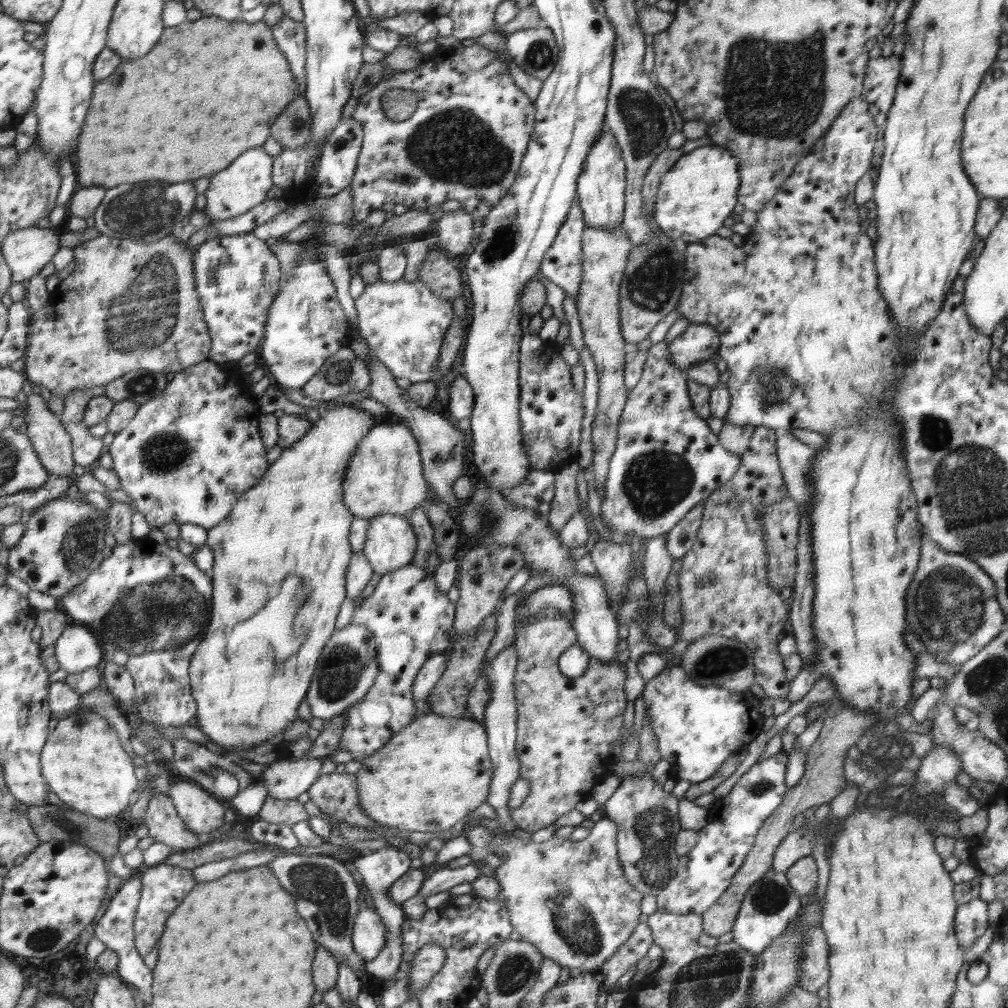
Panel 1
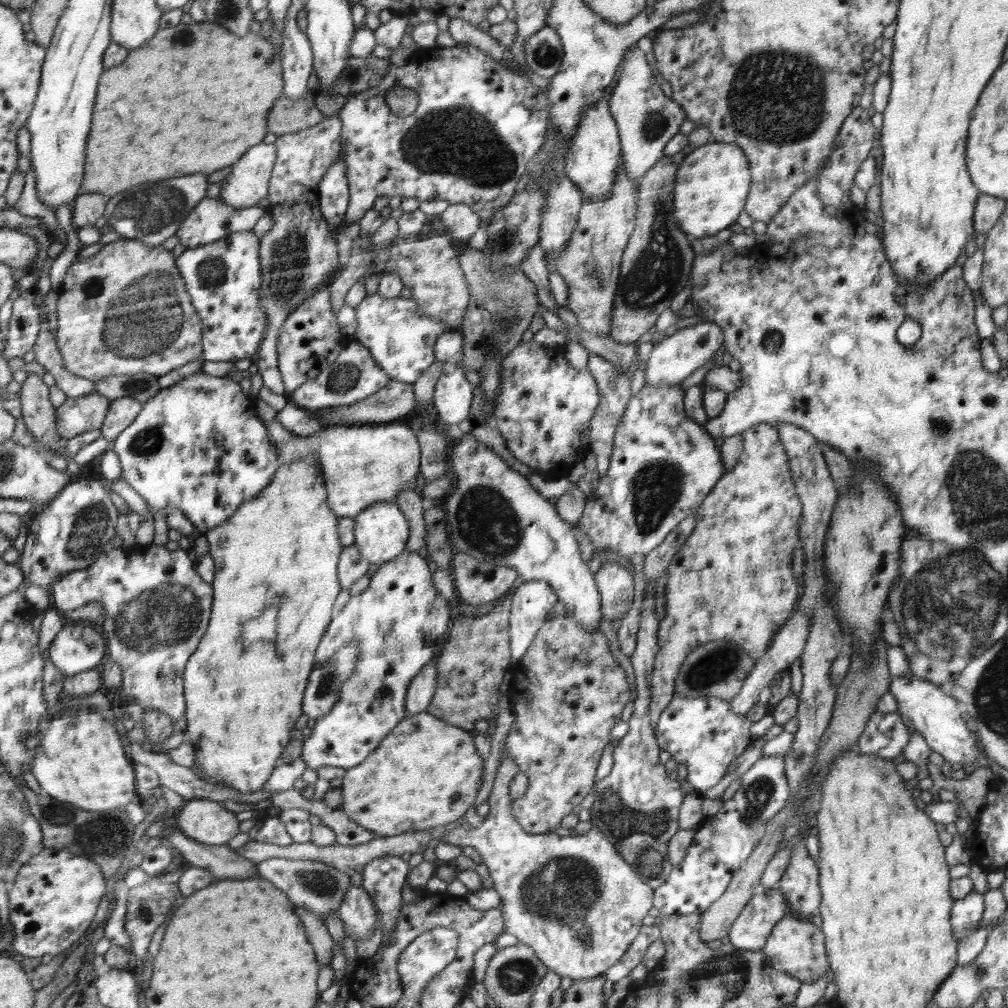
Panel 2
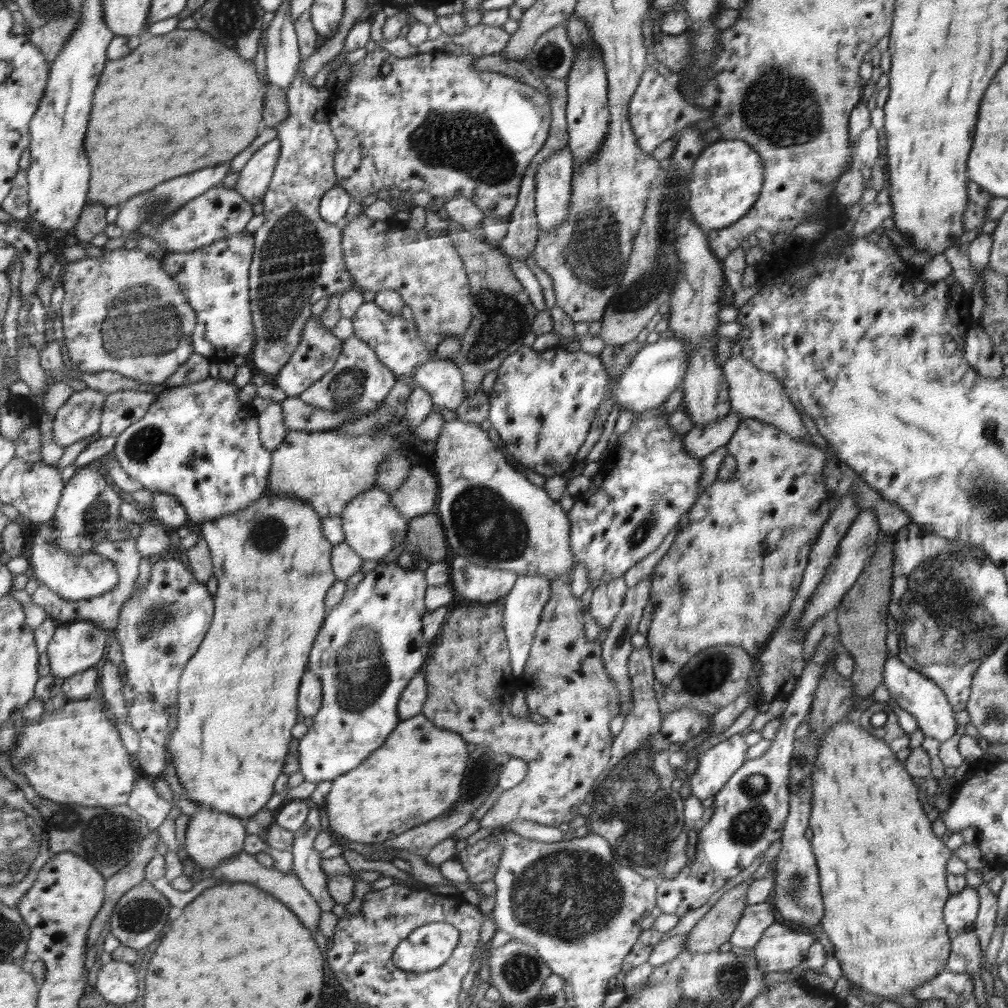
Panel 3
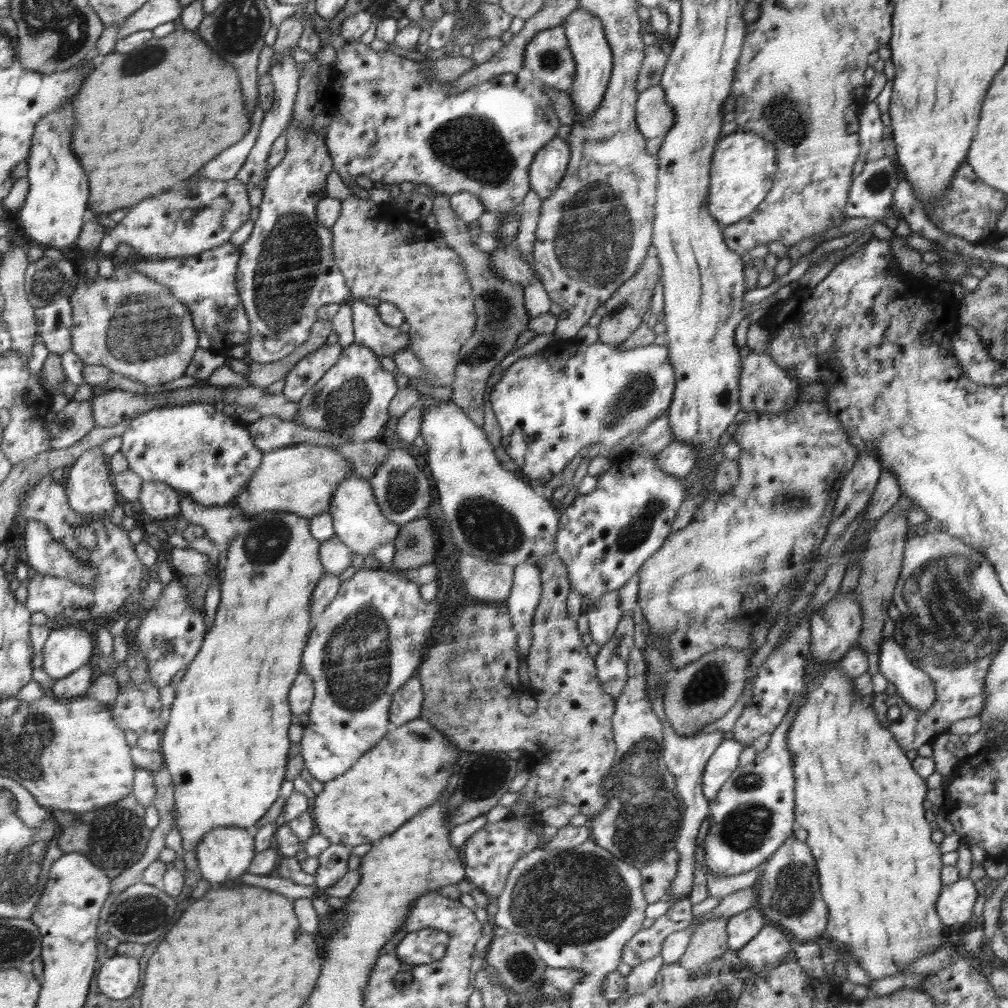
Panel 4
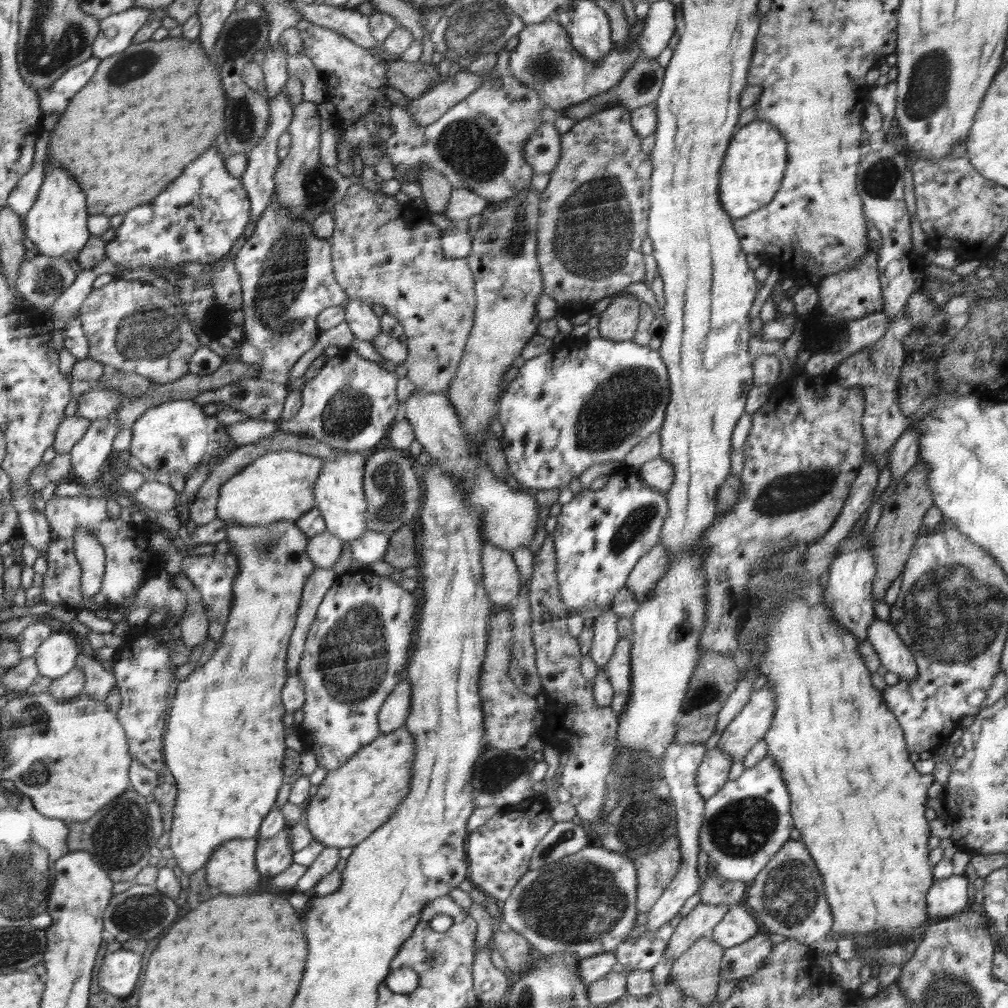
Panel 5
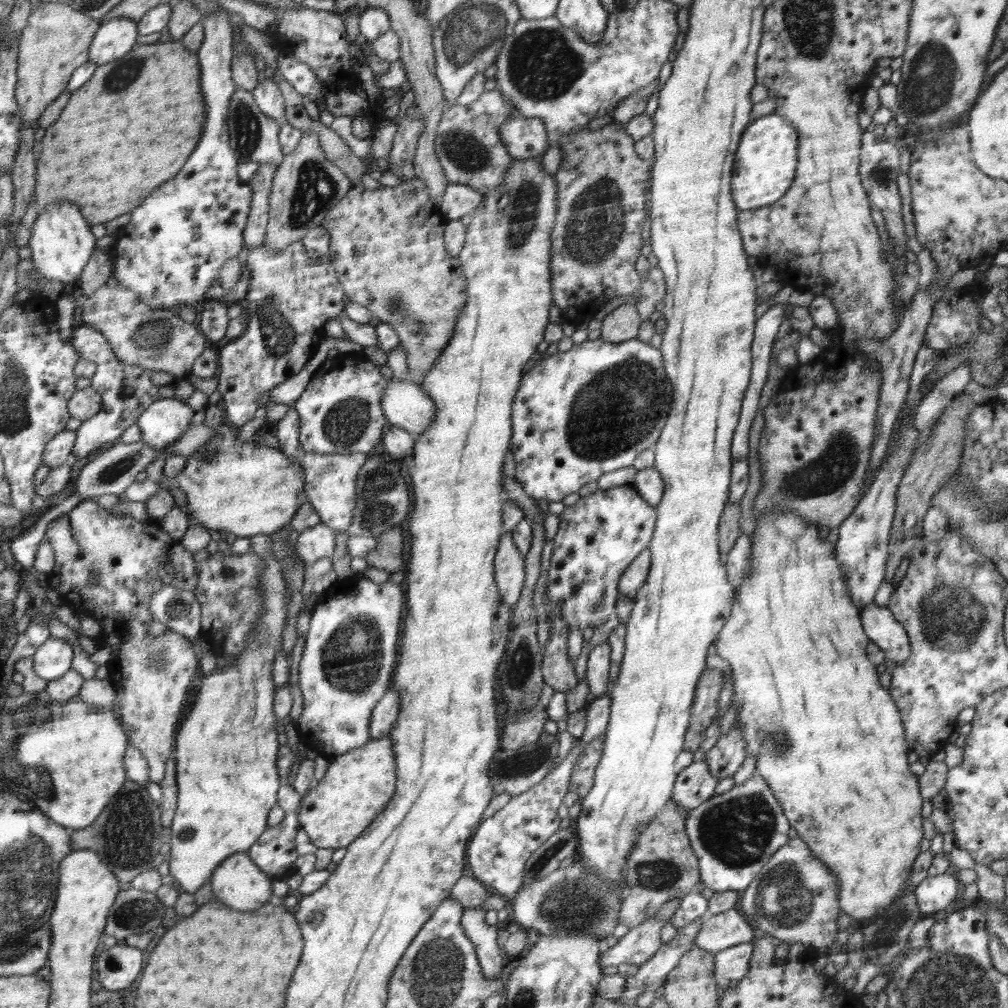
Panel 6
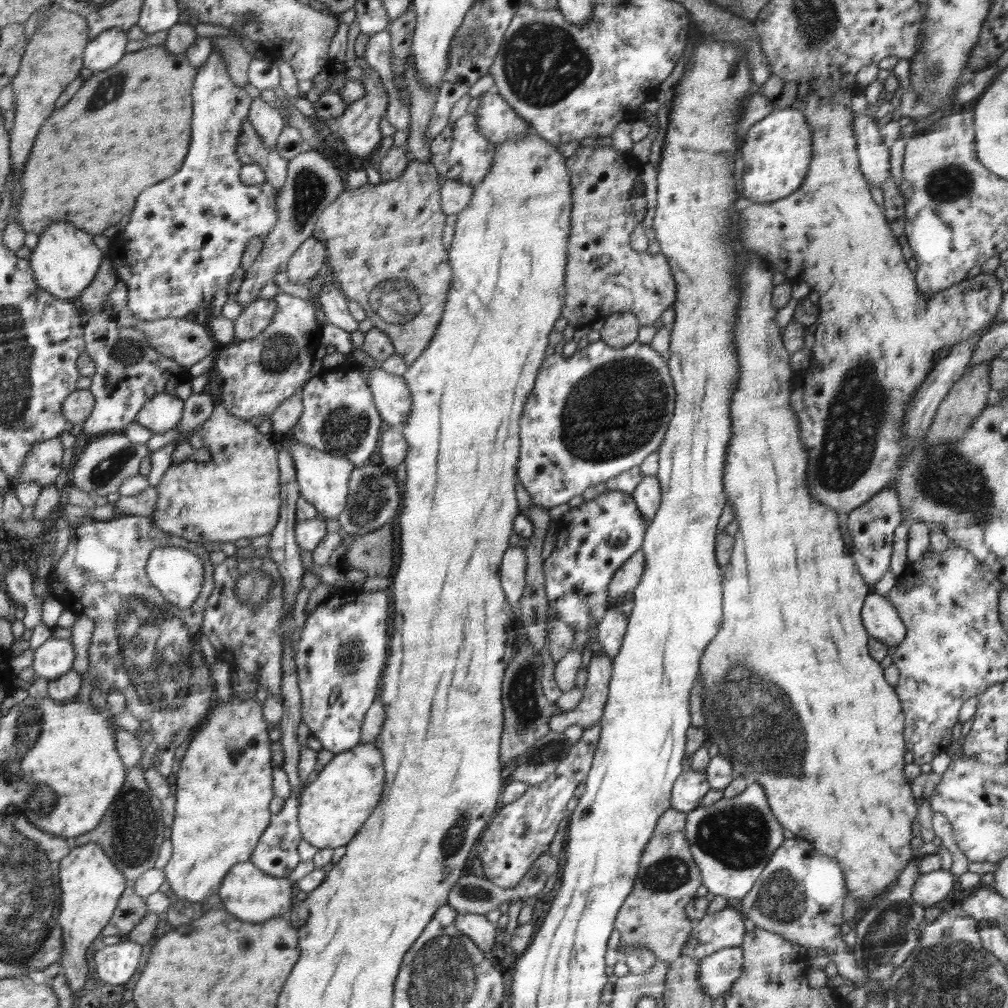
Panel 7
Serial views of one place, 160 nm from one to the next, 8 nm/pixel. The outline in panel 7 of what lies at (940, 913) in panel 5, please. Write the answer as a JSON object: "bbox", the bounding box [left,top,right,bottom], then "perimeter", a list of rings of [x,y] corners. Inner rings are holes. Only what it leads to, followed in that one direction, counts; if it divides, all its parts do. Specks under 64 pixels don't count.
{"bbox":[912,868,956,907],"perimeter":[[[940,868],[928,874],[921,874],[916,879],[912,898],[917,905],[922,907],[940,905],[953,887],[956,887],[954,875],[949,870]]]}

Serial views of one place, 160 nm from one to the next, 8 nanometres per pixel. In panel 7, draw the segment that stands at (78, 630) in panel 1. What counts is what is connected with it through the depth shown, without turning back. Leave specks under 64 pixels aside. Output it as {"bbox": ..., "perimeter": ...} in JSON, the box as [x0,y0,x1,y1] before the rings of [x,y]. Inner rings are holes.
{"bbox":[32,637,74,680],"perimeter":[[[50,637],[34,650],[32,668],[36,676],[52,680],[72,671],[74,648],[70,639]]]}

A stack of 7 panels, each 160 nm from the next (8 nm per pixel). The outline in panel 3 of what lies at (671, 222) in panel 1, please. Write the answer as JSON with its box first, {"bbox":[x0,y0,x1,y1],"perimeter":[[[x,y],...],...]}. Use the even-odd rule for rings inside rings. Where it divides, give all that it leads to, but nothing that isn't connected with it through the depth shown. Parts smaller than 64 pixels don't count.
{"bbox":[690,139,764,233],"perimeter":[[[721,139],[699,154],[690,176],[691,214],[704,231],[713,233],[739,221],[756,202],[764,186],[763,157],[743,139]]]}

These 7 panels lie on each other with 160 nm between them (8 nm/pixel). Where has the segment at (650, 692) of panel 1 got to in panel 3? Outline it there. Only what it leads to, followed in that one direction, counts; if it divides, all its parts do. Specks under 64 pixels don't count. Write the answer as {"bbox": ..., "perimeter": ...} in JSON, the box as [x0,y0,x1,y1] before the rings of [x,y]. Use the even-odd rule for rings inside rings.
{"bbox":[662,708,748,799],"perimeter":[[[682,708],[664,714],[662,733],[672,744],[686,744],[704,730],[710,733],[712,726],[712,718],[701,715],[696,709]],[[737,733],[702,753],[697,769],[685,782],[687,792],[699,799],[714,797],[745,763],[748,749],[744,737]]]}

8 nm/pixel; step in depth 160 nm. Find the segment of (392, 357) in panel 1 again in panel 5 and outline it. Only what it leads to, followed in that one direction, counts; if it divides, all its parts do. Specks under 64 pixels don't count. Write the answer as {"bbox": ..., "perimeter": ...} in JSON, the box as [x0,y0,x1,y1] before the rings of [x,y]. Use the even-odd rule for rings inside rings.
{"bbox":[344,301,382,343],"perimeter":[[[352,301],[344,305],[345,321],[354,336],[372,343],[382,330],[382,318],[378,317],[372,306],[362,301]]]}

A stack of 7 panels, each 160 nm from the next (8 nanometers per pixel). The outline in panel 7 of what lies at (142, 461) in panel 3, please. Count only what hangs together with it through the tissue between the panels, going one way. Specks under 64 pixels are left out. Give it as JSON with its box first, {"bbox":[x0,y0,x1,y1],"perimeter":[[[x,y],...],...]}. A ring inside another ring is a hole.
{"bbox":[134,393,184,434],"perimeter":[[[166,393],[157,394],[139,410],[134,422],[145,426],[153,434],[164,434],[180,422],[184,403],[184,398]]]}

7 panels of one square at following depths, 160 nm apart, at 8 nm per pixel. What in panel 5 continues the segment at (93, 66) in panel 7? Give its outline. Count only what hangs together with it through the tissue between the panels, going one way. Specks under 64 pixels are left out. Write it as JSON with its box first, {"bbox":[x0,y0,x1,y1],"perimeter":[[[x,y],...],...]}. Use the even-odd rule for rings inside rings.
{"bbox":[94,6,167,61],"perimeter":[[[134,6],[123,13],[99,20],[100,30],[94,42],[94,57],[102,61],[120,54],[133,45],[134,35],[153,16],[164,17],[166,13],[167,7],[152,10]]]}

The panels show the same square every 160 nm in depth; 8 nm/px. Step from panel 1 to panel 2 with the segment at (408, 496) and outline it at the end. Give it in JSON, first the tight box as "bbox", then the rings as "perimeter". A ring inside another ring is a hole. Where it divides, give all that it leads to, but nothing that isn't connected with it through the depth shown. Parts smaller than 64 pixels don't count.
{"bbox":[267,420,420,518],"perimeter":[[[275,420],[267,426],[268,438],[277,448],[284,464],[299,461],[309,457],[321,466],[323,477],[326,479],[327,504],[339,517],[355,518],[376,502],[395,502],[397,494],[404,488],[416,488],[418,464],[420,462],[420,448],[416,442],[414,431],[405,422],[388,422],[387,424],[360,424],[346,427],[323,428],[310,436],[292,434],[280,421]]]}

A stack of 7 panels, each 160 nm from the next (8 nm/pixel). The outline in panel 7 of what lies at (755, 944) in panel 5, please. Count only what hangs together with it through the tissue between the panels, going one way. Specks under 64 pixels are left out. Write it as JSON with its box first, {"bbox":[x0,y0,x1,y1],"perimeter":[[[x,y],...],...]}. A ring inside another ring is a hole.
{"bbox":[699,946,743,998],"perimeter":[[[735,946],[719,950],[710,957],[699,960],[699,981],[706,994],[712,998],[731,990],[743,974],[743,948]]]}

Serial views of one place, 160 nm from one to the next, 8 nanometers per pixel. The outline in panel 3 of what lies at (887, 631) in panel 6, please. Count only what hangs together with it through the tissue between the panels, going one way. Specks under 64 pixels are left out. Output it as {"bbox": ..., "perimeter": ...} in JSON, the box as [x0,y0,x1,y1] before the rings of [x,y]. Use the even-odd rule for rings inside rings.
{"bbox":[883,654,957,743],"perimeter":[[[896,654],[887,658],[883,676],[890,696],[896,700],[902,711],[905,710],[916,718],[918,729],[924,736],[936,738],[941,743],[950,740],[956,734],[957,722],[952,705],[948,702],[945,692],[934,681],[905,666]]]}

